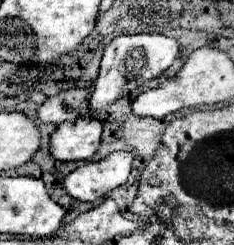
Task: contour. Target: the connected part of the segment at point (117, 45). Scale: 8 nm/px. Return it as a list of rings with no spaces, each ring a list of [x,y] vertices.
[[[132,34],[132,36],[116,36],[102,54],[100,74],[94,84],[94,92],[90,96],[92,110],[106,110],[120,96],[128,96],[142,88],[144,82],[160,76],[178,56],[178,40],[162,34]]]

